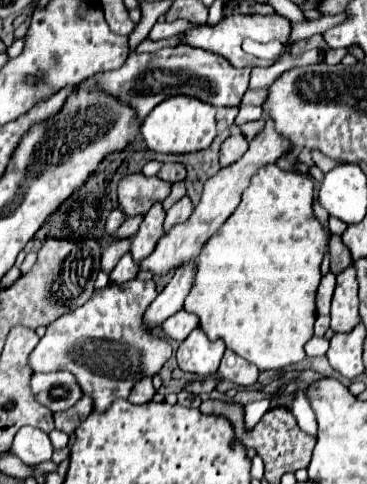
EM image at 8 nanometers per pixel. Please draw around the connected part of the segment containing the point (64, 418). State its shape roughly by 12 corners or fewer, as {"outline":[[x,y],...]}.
{"outline":[[83,396],[75,406],[55,412],[55,428],[71,434],[91,412]]}

